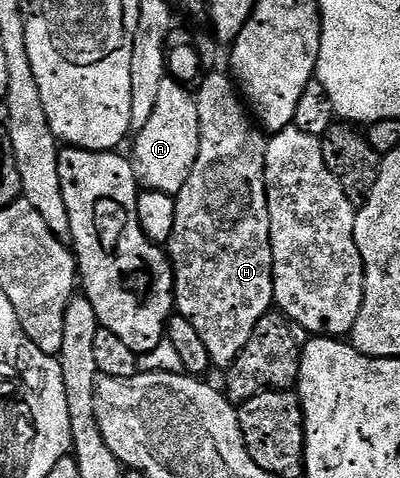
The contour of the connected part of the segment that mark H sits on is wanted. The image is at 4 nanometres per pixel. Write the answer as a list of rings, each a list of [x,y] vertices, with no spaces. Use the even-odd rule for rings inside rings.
[[[211,70],[202,77],[197,91],[194,93],[197,102],[197,118],[199,119],[199,133],[201,142],[197,150],[197,162],[193,162],[193,174],[189,174],[189,182],[185,182],[183,189],[175,196],[177,219],[173,221],[173,234],[165,245],[165,251],[171,262],[171,269],[175,272],[175,306],[178,315],[189,318],[190,324],[201,334],[205,347],[209,349],[209,358],[216,369],[226,370],[234,364],[235,359],[245,350],[245,342],[253,338],[253,330],[257,322],[266,312],[272,311],[275,302],[273,290],[273,250],[271,249],[271,227],[269,226],[269,206],[267,205],[267,191],[265,190],[265,150],[268,137],[257,127],[256,121],[249,115],[245,101],[234,79],[226,71]]]

